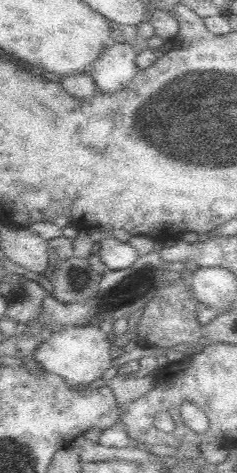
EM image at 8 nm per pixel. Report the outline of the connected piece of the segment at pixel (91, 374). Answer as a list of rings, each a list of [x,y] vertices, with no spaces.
[[[81,325],[81,327],[63,327],[55,329],[51,337],[37,347],[35,361],[47,371],[63,377],[69,387],[87,387],[97,379],[103,379],[105,371],[113,367],[111,345],[107,335],[99,329],[99,325]]]

